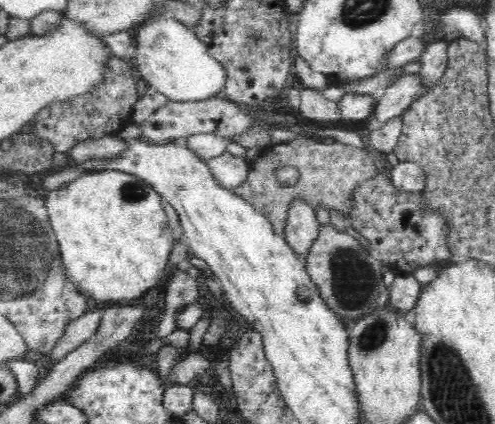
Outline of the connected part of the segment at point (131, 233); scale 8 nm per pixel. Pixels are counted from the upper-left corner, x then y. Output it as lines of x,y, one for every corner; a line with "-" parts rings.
117,171
92,172
83,175
57,190
49,191
44,201
49,226
54,230
59,244
61,265
65,277
75,291
100,308
125,306
127,302
137,304
143,296
155,288
164,276
176,238
167,225
167,215
161,204
162,196
145,180

